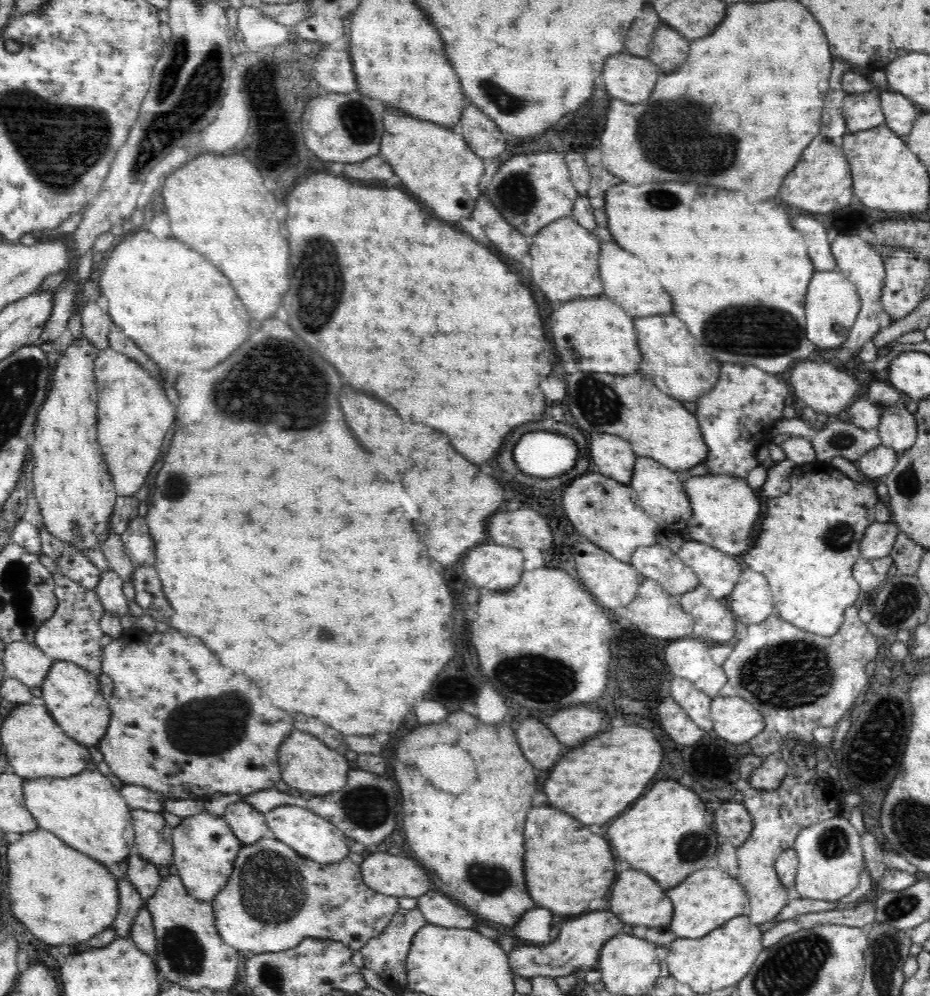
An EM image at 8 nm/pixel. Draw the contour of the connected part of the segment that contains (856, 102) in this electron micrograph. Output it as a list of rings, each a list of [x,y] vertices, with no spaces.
[[[874,88],[846,94],[843,114],[847,132],[871,129],[885,124],[879,92]]]

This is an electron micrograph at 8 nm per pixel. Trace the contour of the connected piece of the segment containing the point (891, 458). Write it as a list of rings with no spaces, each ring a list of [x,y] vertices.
[[[878,445],[874,450],[868,450],[855,464],[874,482],[888,476],[889,472],[896,466],[898,454],[886,445]]]

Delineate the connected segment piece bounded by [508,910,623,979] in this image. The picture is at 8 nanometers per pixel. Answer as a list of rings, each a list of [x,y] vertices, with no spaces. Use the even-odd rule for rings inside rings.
[[[610,910],[588,911],[579,917],[568,919],[560,926],[558,936],[548,946],[519,946],[518,944],[509,952],[509,965],[512,973],[531,979],[536,976],[546,976],[556,979],[568,976],[584,966],[597,964],[600,958],[600,950],[610,938],[618,936],[623,928],[623,922]],[[590,912],[590,914],[588,914]]]

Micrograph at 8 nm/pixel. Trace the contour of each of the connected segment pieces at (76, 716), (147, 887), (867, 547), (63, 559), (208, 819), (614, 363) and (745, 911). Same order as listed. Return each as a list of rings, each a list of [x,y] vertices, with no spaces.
[[[58,659],[49,666],[41,682],[41,703],[68,737],[86,747],[99,746],[109,724],[107,698],[101,693],[98,674],[88,671],[74,661]]]
[[[135,853],[130,855],[127,861],[128,869],[126,877],[136,887],[136,891],[142,895],[142,899],[148,900],[161,880],[157,866]]]
[[[876,522],[866,528],[859,551],[865,559],[875,559],[888,556],[899,533],[895,523]]]
[[[66,547],[66,550],[62,551],[59,556],[58,570],[77,584],[84,585],[88,589],[96,590],[96,586],[100,582],[98,568],[88,557],[71,548]]]
[[[203,811],[196,816],[182,818],[182,822],[172,832],[171,842],[174,842],[172,863],[188,893],[211,904],[216,892],[227,881],[235,856],[242,846],[241,840],[238,840],[223,817]]]
[[[604,294],[578,297],[556,304],[554,312],[550,314],[550,332],[554,336],[556,350],[574,356],[576,368],[588,372],[627,375],[643,367],[633,319],[617,302]]]
[[[715,865],[696,869],[675,887],[665,889],[671,900],[672,914],[668,929],[679,938],[694,939],[706,936],[712,929],[720,928],[735,916],[749,916],[749,900],[746,891],[735,877]]]

